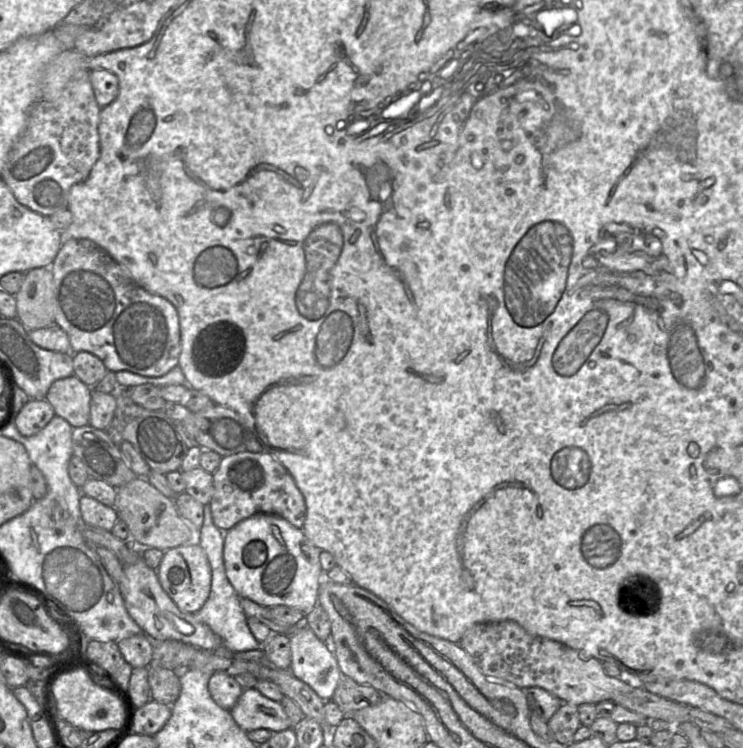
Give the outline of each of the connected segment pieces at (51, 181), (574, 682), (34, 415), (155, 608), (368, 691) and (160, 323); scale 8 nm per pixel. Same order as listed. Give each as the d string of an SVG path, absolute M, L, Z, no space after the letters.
M79 71L54 100L38 100L32 106L26 127L11 149L1 173L19 203L46 217L68 209L71 186L88 178L100 156L98 125L101 107L96 101L89 72Z
M512 620L474 624L465 631L458 644L488 678L519 688L543 688L562 703L596 704L641 686L629 678L608 676L597 658L587 657L561 642L531 635Z
M30 399L15 418L15 425L23 436L33 436L56 415L46 399Z
M142 557L134 564L124 565L119 589L129 615L148 637L181 641L207 651L223 650L222 639L200 621L196 613L186 613L177 607L162 588L157 570L149 567Z
M342 676L333 695L333 701L345 714L379 704L384 696L367 684L359 684L347 676Z
M70 239L63 242L50 268L54 282L55 325L58 325L67 333L71 344L71 353L91 352L103 362L108 371L115 373L130 371L146 377L163 376L178 365L180 356L180 324L178 312L174 305L164 297L150 293L139 286L127 271L95 242L89 239Z

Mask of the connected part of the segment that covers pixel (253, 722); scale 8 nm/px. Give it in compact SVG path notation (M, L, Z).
M256 688L244 689L230 714L246 732L257 729L279 732L291 727L280 702L264 696Z

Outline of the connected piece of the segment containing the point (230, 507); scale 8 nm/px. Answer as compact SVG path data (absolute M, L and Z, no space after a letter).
M241 452L222 457L213 475L214 492L210 508L214 524L227 532L241 521L257 514L276 514L297 528L304 526L305 500L288 470L269 452Z

